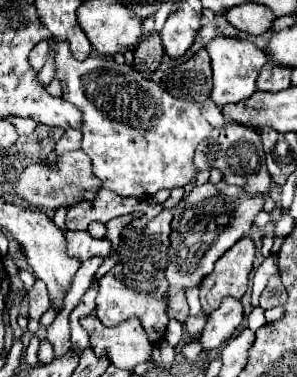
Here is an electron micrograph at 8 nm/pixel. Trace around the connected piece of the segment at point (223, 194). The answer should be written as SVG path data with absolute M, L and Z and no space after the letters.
M205 182L201 186L193 186L183 200L171 210L173 222L171 222L171 248L169 248L169 266L165 270L165 276L171 284L169 288L169 318L177 318L179 322L185 322L189 314L189 306L183 296L183 288L187 286L199 286L201 278L213 270L215 260L223 256L239 238L247 236L251 232L251 226L257 218L257 214L263 210L263 204L269 194L251 196L245 194L245 190L237 190L237 186L229 186L225 182L219 182L217 186L213 182Z

